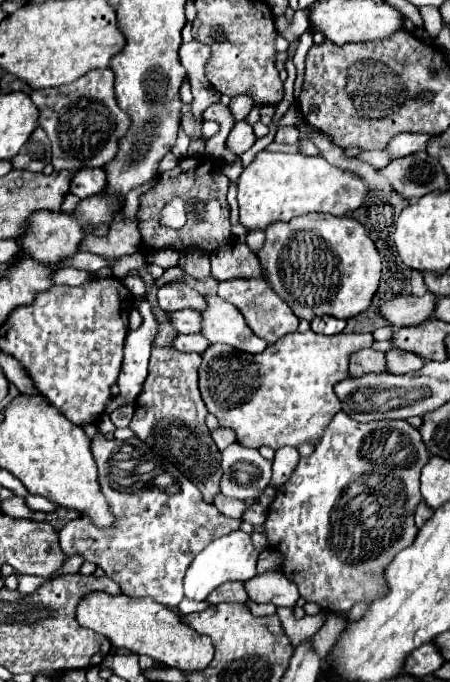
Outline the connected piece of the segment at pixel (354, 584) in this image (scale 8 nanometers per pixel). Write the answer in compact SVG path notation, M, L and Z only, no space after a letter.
M339 411L331 423L325 427L315 451L309 457L301 457L293 475L277 489L277 497L273 501L273 505L269 507L269 517L265 521L265 529L267 529L267 539L269 545L277 551L283 553L283 565L281 571L299 587L299 593L305 601L313 601L317 603L321 609L329 611L329 613L347 613L357 601L367 601L371 603L371 599L379 599L379 595L383 595L383 591L387 591L387 583L383 583L383 571L387 569L387 565L393 561L393 557L409 547L415 537L417 537L417 525L413 521L415 515L415 507L421 501L421 493L419 493L419 473L423 469L423 465L429 461L429 451L419 435L417 429L413 429L407 421L369 421L369 423L359 423L355 419L351 419L349 415L345 415L343 411Z

